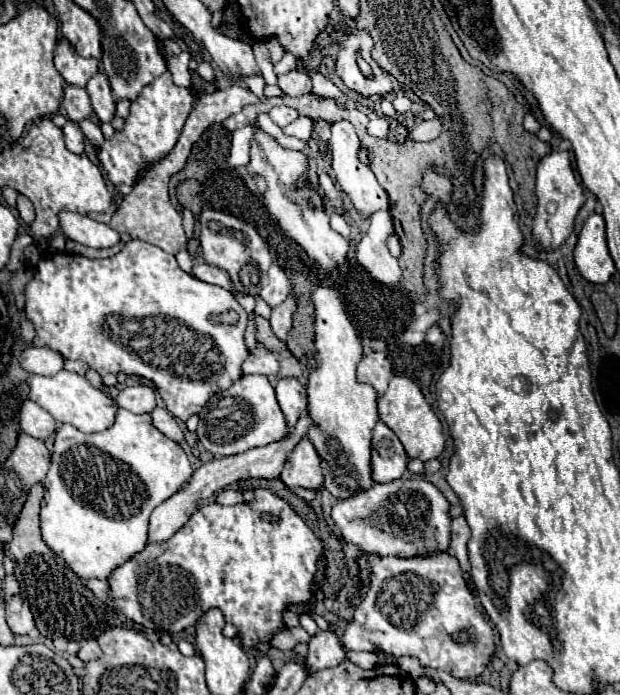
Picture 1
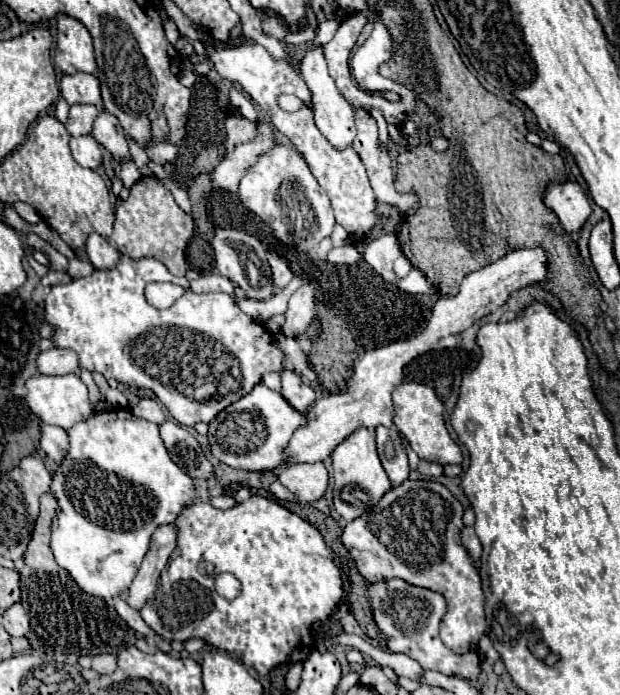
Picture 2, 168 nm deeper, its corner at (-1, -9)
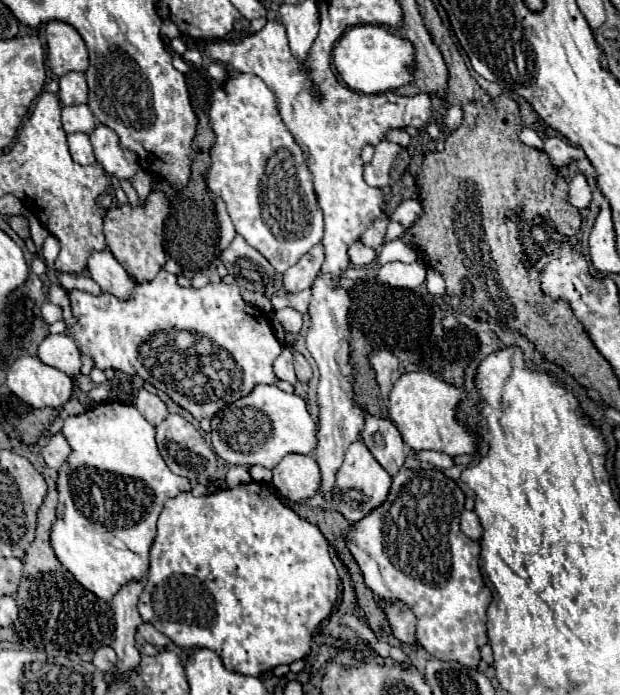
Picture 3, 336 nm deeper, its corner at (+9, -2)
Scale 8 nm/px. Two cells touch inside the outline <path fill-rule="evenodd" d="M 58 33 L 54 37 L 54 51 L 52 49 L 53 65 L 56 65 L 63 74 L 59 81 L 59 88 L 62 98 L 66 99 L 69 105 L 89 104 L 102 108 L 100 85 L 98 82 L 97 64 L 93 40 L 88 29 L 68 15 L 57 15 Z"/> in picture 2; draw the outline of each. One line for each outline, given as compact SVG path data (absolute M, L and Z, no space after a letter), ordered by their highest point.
M57 15L58 33L54 37L54 51L52 49L53 65L56 65L60 72L65 75L75 75L83 72L97 74L97 64L95 60L95 50L93 40L88 29L68 15Z
M83 72L75 75L63 74L58 84L62 98L66 99L69 105L89 104L102 108L100 85L95 74Z

